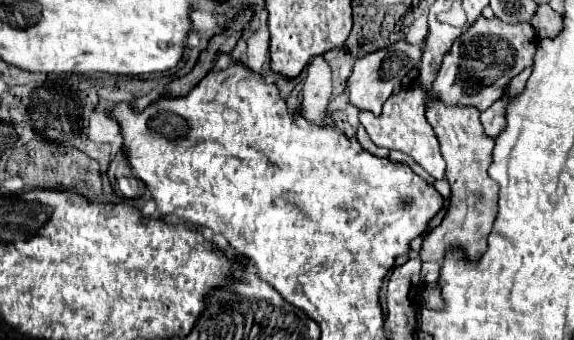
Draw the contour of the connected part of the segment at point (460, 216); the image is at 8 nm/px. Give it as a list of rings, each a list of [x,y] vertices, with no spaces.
[[[432,100],[428,104],[426,118],[432,124],[436,138],[440,142],[440,154],[446,162],[446,180],[450,184],[452,196],[448,200],[448,208],[442,224],[424,238],[420,260],[442,262],[444,250],[448,246],[462,248],[468,254],[468,258],[476,260],[484,252],[486,238],[492,230],[494,216],[496,216],[498,186],[486,172],[492,162],[494,140],[484,134],[480,126],[480,112],[476,108],[468,108],[468,106],[446,108],[444,104]]]

